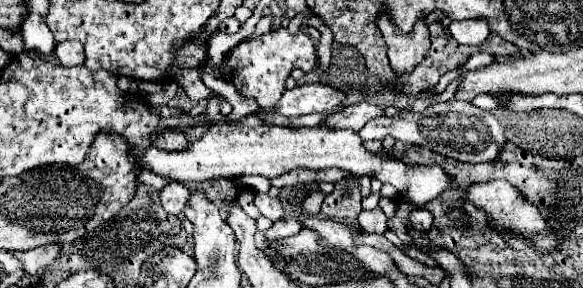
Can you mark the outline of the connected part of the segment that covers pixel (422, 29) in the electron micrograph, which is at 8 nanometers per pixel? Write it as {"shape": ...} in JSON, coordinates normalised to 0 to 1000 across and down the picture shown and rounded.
{"shape":[[[662,56],[648,63],[648,97],[666,153],[669,229],[679,257],[703,257],[731,201],[738,167],[738,111],[727,83],[727,63],[717,69],[703,118],[683,111]]]}

